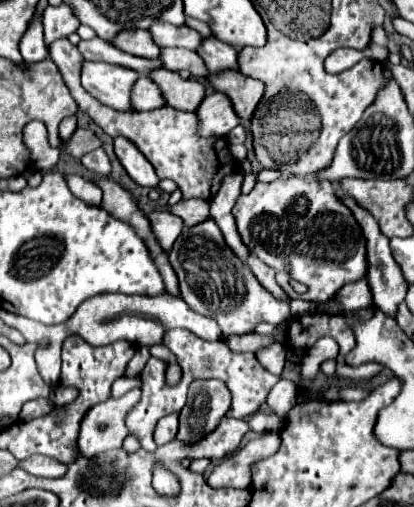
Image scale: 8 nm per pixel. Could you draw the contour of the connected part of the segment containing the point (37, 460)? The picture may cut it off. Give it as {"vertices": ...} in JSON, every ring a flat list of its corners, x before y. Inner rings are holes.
{"vertices":[[33,455,25,461,21,461,21,467,37,477,61,477,67,471,65,465,57,463,55,459,43,457,43,455]]}

